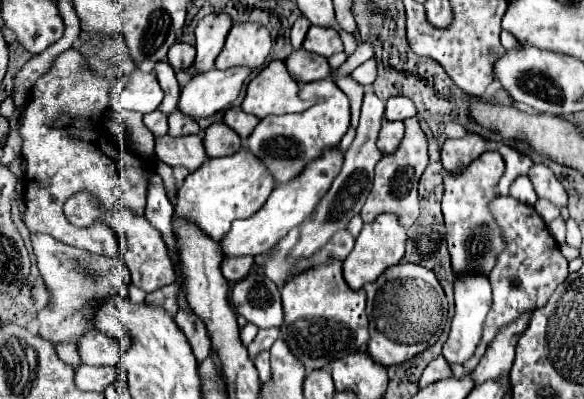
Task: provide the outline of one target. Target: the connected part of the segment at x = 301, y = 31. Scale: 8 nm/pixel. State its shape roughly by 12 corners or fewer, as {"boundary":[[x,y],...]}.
{"boundary":[[305,16],[291,28],[293,50],[301,48],[311,22]]}

